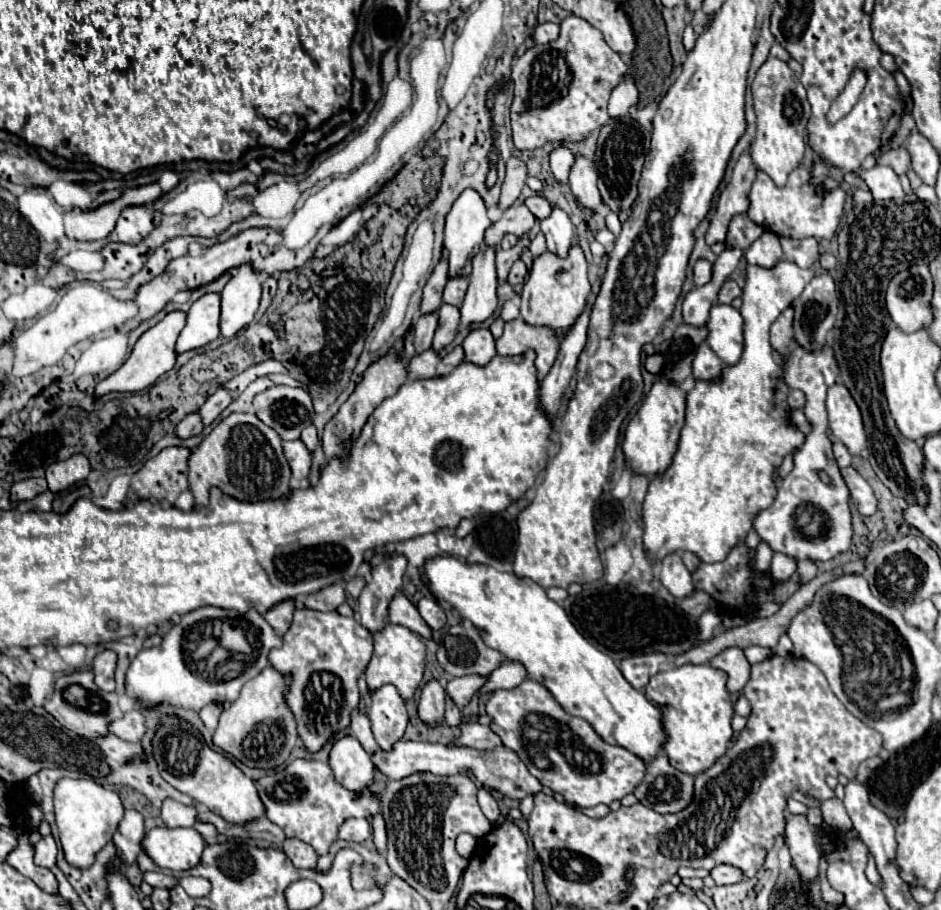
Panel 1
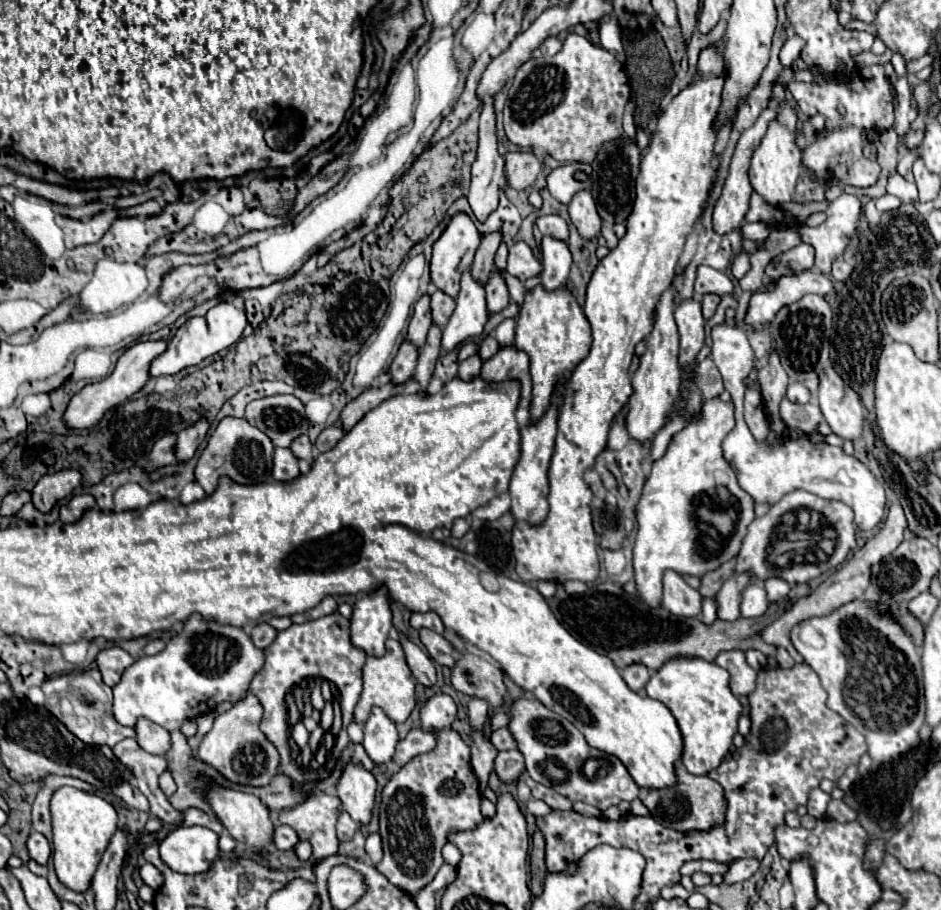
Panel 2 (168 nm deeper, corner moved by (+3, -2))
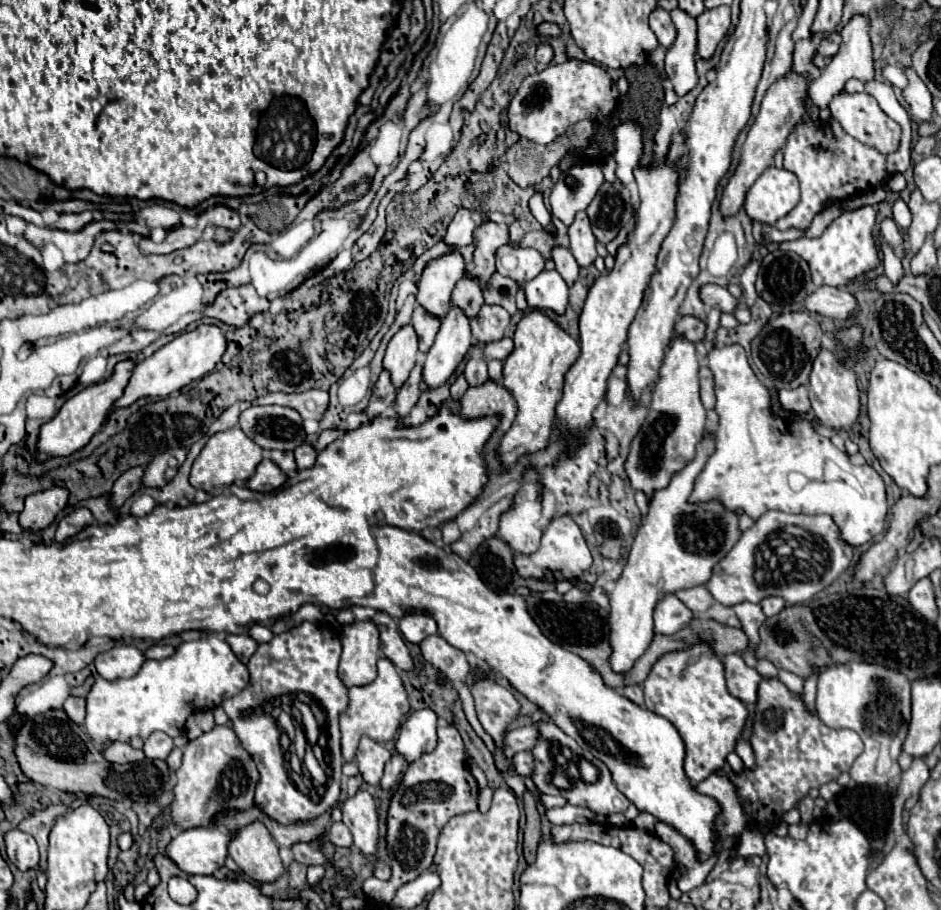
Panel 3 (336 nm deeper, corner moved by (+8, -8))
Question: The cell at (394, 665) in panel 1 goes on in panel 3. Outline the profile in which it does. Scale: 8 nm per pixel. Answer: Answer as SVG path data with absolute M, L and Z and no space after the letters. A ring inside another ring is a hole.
M381 658L377 662L377 678L371 684L365 686L353 686L349 690L349 708L341 714L341 750L345 760L355 758L355 750L359 744L359 738L363 734L371 736L377 742L393 740L397 734L397 728L401 726L403 718L409 712L409 698L407 690L403 686L403 680L389 658Z

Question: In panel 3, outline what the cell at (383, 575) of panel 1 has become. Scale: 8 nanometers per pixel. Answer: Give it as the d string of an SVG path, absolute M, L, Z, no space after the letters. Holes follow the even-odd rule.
M355 620L341 630L341 660L339 676L347 688L363 686L377 676L379 630L373 620Z

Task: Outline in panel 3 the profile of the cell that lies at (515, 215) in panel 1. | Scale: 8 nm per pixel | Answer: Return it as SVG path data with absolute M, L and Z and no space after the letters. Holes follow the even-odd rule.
M465 274L455 286L451 302L459 308L465 308L465 312L469 312L469 318L473 318L477 314L477 308L481 308L483 304L483 290L479 286L479 278Z

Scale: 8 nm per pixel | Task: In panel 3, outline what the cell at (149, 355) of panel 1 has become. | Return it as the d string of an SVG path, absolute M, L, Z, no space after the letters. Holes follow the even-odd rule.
M131 358L121 360L121 362L117 362L113 376L107 378L103 384L99 382L99 384L93 384L93 386L87 386L85 390L81 390L73 398L69 398L61 406L57 416L41 426L37 450L47 454L47 456L69 456L71 452L81 450L93 438L93 434L101 428L101 424L103 424L105 416L109 414L109 410L113 408L113 404L123 396L125 384L129 382L129 376L135 370L135 366L137 366L137 362L131 360Z

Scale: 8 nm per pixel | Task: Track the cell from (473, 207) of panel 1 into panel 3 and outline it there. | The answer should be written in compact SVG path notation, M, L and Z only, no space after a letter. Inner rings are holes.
M451 250L427 262L423 276L417 284L417 302L427 312L443 318L451 308L451 292L461 276L465 276L465 262L457 250Z

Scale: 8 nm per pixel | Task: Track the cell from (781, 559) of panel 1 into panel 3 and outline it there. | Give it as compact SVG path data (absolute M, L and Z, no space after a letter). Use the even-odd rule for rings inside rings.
M767 596L761 600L761 608L765 616L775 616L777 612L781 612L783 606L785 606L785 600L781 600L779 596Z

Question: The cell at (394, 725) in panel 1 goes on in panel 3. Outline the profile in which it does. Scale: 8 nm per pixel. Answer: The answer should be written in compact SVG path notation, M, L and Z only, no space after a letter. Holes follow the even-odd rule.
M363 736L355 758L357 758L357 766L363 780L367 784L379 784L383 776L383 764L391 758L391 752L383 744L375 742L373 738Z

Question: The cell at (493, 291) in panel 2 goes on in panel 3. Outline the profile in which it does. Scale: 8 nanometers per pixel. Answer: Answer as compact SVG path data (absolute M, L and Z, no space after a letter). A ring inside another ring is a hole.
M483 304L479 314L471 320L473 338L479 344L501 340L509 326L509 312L495 304Z

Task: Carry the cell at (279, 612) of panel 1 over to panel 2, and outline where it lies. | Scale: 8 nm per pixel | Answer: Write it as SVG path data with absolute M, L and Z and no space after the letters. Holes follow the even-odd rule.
M264 622L264 624L258 624L258 626L254 626L254 628L250 630L250 638L252 638L254 646L258 646L258 648L270 646L270 642L276 638L276 634L278 634L278 632L276 632L272 626L268 626L266 622Z

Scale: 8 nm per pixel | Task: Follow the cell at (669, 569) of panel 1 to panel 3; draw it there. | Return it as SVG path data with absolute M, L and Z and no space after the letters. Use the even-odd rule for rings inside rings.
M675 594L663 596L655 606L655 632L659 634L677 634L689 620L693 612Z

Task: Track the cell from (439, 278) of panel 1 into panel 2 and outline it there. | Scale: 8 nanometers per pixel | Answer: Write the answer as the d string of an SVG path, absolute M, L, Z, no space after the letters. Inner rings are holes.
M424 294L414 306L414 314L412 314L412 320L408 324L406 340L412 342L416 348L422 348L430 326L432 326L432 322L430 322L430 296Z

